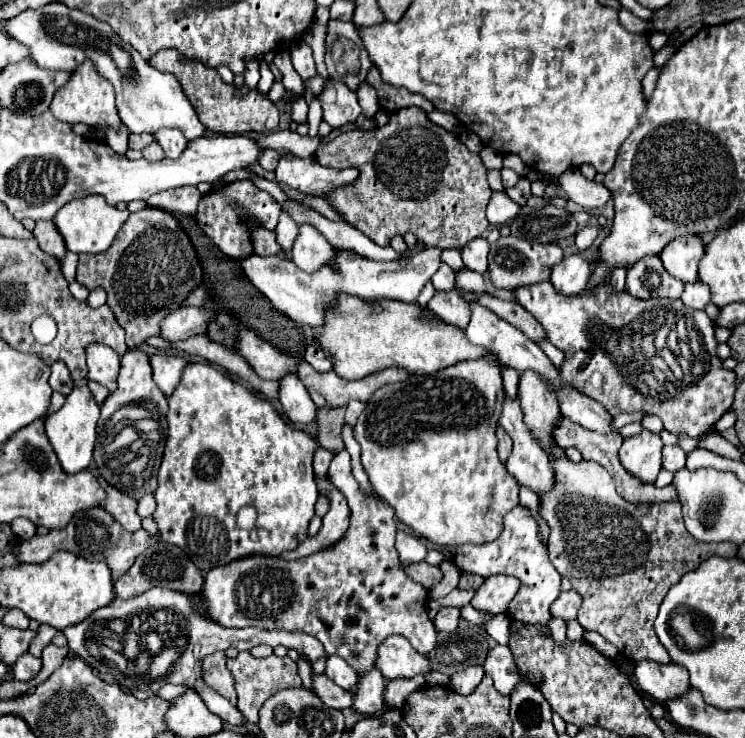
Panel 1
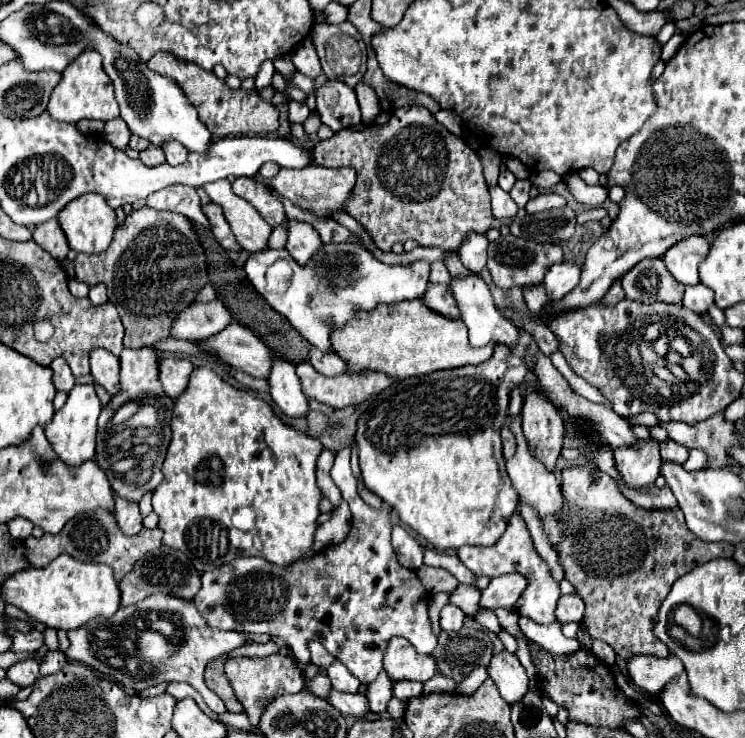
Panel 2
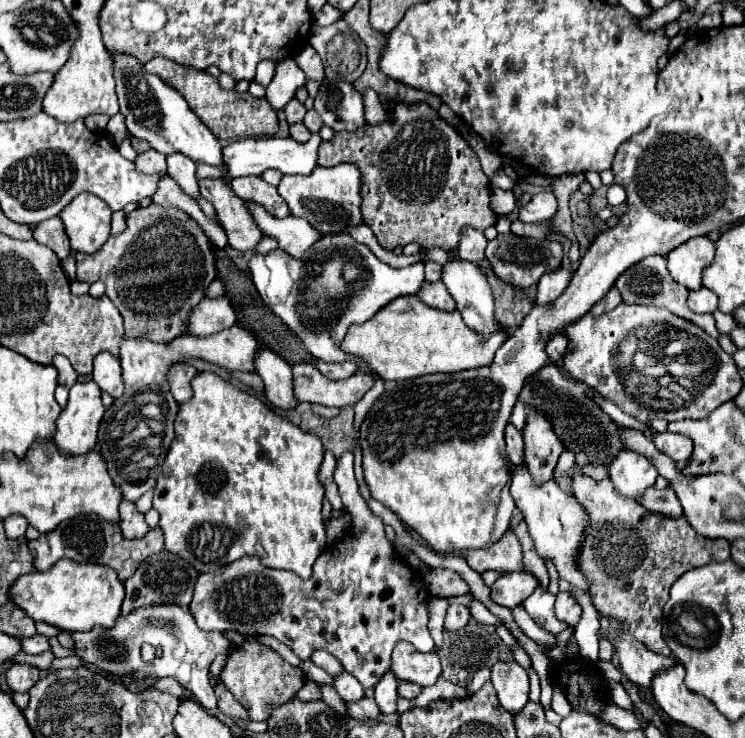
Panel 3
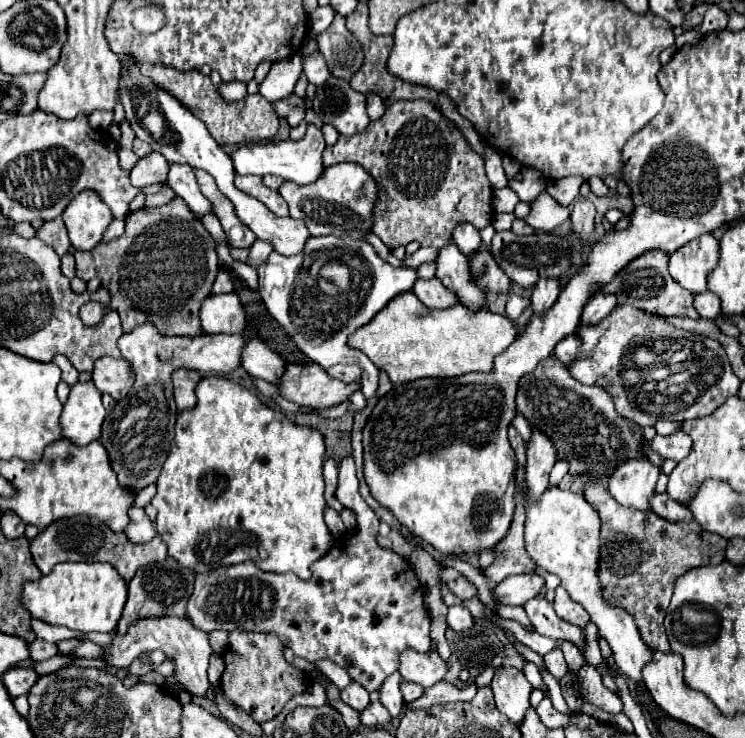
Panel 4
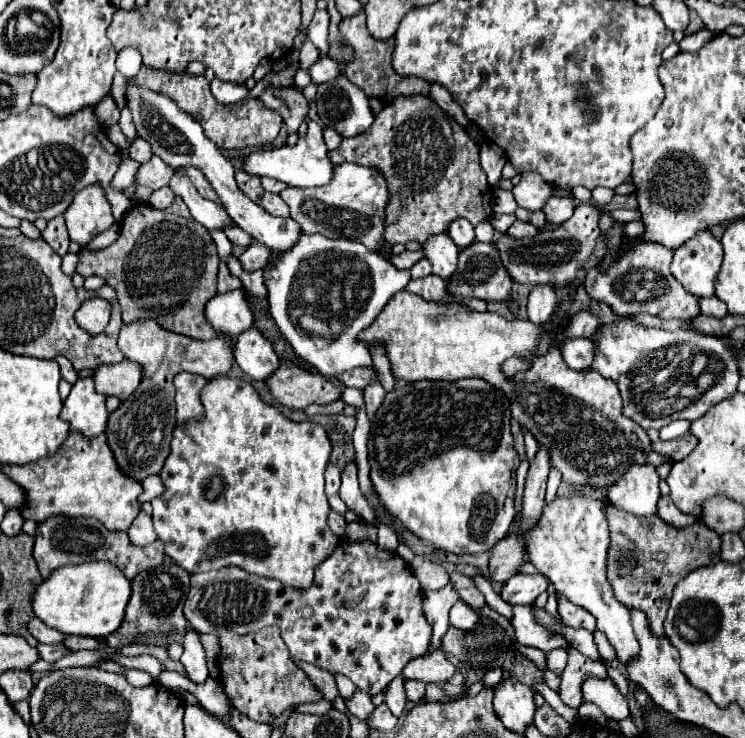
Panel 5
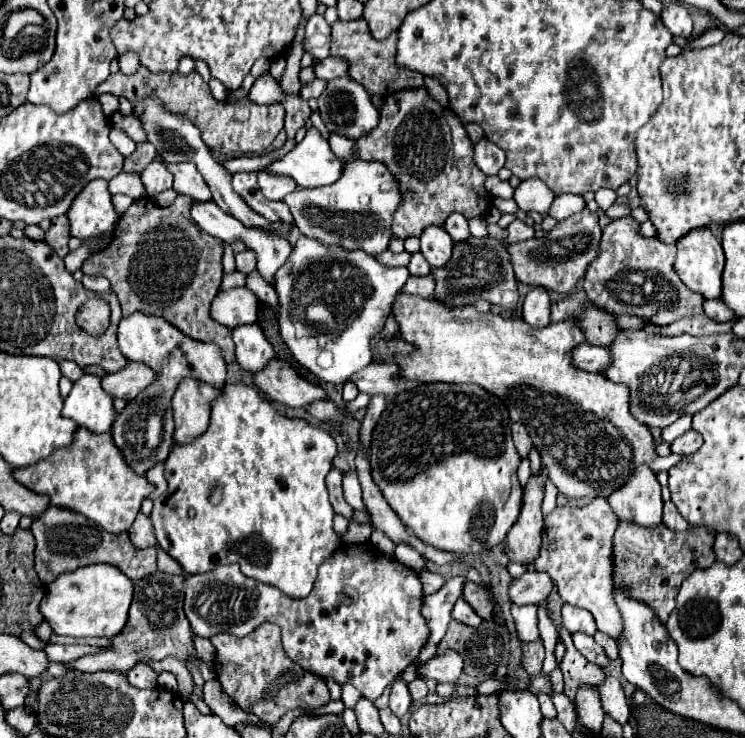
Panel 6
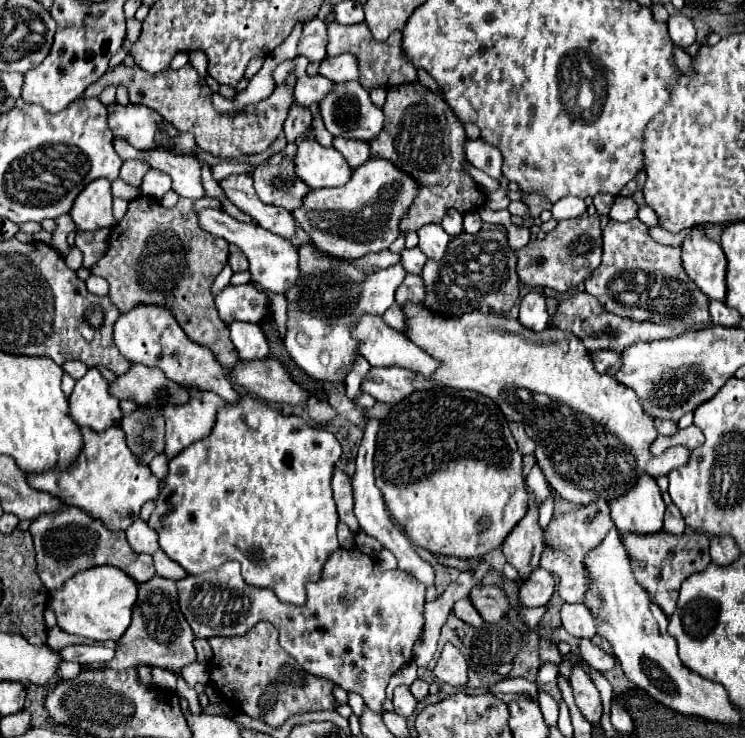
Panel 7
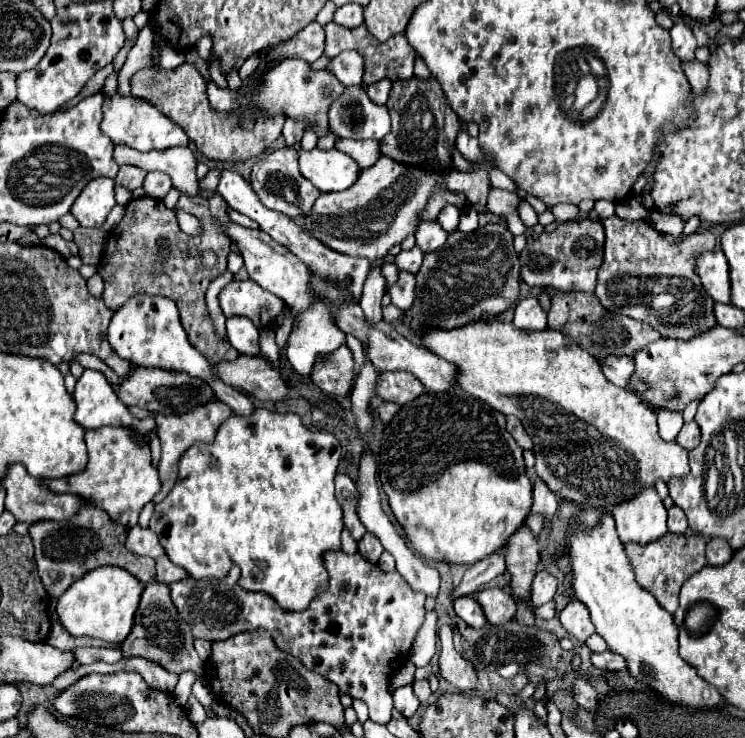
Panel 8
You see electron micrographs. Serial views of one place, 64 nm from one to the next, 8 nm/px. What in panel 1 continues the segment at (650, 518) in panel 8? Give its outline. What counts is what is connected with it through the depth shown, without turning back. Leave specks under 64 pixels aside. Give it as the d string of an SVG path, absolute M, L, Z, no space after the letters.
M642 428L638 434L624 438L620 462L642 482L654 482L662 468L662 440L658 434Z

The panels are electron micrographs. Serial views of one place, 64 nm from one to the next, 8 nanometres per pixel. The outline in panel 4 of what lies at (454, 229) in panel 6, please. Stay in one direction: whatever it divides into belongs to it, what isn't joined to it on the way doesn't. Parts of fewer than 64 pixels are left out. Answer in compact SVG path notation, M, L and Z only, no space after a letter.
M460 224L454 230L454 244L464 256L470 256L472 252L478 252L482 248L482 238L472 224Z

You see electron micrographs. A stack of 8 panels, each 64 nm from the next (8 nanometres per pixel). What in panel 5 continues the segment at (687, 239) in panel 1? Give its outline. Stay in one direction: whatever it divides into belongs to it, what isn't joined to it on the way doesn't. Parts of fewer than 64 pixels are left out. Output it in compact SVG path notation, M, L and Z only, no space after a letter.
M698 232L674 252L672 276L694 296L714 296L714 280L722 266L722 244L708 232Z

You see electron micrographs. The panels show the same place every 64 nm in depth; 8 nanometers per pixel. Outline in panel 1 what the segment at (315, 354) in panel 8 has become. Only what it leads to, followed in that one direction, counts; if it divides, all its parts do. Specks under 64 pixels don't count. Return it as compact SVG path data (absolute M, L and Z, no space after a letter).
M424 246L410 258L402 258L400 262L374 262L356 252L338 252L336 262L340 266L338 272L332 268L322 268L314 274L296 272L296 264L292 260L284 260L278 256L250 256L242 260L242 270L248 280L274 304L276 310L290 316L296 324L300 324L306 332L312 326L320 326L324 320L324 308L334 300L336 292L346 292L364 300L388 298L398 302L416 302L422 286L432 278L432 274L440 268L442 260L440 246Z

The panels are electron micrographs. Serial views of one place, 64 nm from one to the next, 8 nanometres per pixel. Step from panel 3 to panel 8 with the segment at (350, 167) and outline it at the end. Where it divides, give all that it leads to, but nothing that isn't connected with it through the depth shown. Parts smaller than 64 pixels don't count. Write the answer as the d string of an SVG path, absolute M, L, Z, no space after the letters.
M380 156L372 166L362 168L356 184L346 188L344 192L322 192L312 204L310 212L304 214L304 230L316 240L324 242L324 246L348 254L348 256L366 256L374 260L378 266L372 268L366 284L360 306L368 318L368 322L376 324L382 318L380 298L384 294L384 278L380 276L380 260L394 244L400 244L406 236L414 234L420 224L420 212L426 208L432 190L438 184L446 184L452 192L464 192L472 204L472 208L480 210L486 206L486 196L490 192L488 170L482 164L472 164L474 172L466 174L452 168L446 174L426 172L420 168L404 166L396 160Z

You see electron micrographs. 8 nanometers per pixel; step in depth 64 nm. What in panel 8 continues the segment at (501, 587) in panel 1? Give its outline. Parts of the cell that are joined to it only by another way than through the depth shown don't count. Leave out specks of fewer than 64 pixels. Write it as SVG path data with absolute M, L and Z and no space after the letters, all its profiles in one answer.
M540 570L534 580L532 580L532 586L530 586L530 596L532 596L532 606L538 608L546 602L550 602L556 594L556 578L544 570Z

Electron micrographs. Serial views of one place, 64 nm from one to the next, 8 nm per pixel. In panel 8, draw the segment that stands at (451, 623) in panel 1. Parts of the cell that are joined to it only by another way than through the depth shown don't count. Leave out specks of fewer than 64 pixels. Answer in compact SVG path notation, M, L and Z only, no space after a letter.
M462 596L454 600L454 610L456 614L472 628L482 628L486 626L486 616L480 608L480 604L472 596Z

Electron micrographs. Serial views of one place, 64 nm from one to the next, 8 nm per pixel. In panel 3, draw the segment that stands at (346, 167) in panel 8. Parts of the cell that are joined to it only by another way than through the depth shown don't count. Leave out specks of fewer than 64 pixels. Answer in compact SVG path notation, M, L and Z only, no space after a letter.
M312 134L310 142L300 144L292 138L244 138L230 142L222 148L224 156L224 172L228 172L230 178L238 176L260 176L268 168L276 168L282 174L302 174L306 176L318 166L318 146L322 144L322 138L318 134Z

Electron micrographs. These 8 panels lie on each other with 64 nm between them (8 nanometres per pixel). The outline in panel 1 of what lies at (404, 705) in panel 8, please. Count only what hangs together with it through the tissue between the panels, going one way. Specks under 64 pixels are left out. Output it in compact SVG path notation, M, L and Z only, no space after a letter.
M372 668L372 672L364 672L364 676L358 674L356 692L352 700L354 712L370 714L370 716L382 714L384 712L384 700L382 700L384 686L386 686L386 680L376 668Z

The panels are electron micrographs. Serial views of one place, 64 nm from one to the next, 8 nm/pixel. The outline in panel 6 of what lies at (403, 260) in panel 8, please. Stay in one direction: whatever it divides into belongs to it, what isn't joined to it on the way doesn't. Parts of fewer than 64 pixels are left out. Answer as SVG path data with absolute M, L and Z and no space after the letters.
M416 252L416 254L412 254L408 270L410 270L410 276L428 276L430 274L430 264L424 260L424 256L420 252Z

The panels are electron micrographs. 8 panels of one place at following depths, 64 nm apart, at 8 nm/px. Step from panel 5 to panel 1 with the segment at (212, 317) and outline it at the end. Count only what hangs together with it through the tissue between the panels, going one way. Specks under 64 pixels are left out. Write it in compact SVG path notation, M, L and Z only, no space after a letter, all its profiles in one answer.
M178 308L164 318L164 324L160 324L160 336L170 342L188 340L190 336L204 334L210 320L212 312L200 308Z

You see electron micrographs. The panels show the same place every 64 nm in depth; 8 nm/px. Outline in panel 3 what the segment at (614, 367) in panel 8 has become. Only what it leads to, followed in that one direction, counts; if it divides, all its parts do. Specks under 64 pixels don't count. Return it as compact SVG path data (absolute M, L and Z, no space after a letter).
M552 334L546 342L546 354L552 362L556 362L558 358L564 356L564 350L568 348L568 340L564 334Z

